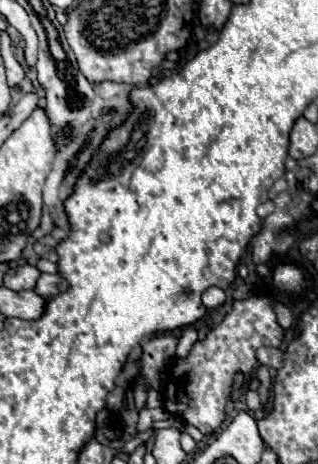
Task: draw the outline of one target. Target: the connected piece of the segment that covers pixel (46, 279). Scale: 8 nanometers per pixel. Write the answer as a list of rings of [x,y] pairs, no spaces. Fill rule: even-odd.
[[[41,274],[39,282],[35,286],[35,292],[39,296],[49,298],[49,296],[57,296],[57,294],[65,292],[67,288],[69,288],[69,284],[67,284],[67,280],[63,276],[59,276],[59,274]]]

